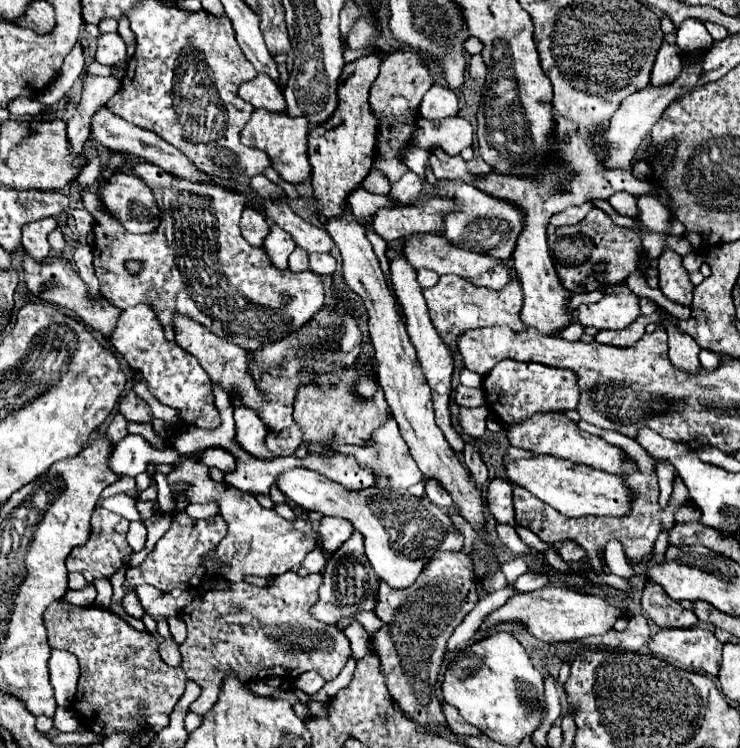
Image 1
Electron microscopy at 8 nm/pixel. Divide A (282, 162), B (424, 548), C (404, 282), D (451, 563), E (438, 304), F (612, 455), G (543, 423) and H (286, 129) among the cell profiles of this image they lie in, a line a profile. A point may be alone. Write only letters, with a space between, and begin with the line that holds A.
A H
B
C
D
E
F G

